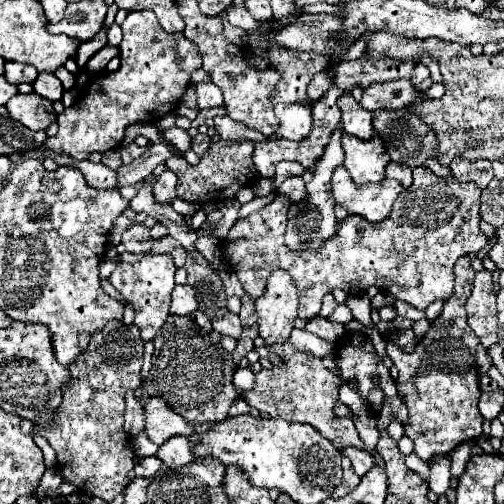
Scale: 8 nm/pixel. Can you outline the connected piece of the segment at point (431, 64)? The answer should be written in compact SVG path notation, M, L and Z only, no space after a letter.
M423 54L421 55L419 62L420 60L429 69L430 78L432 79L432 81L434 83L442 82L442 75L437 59L435 59L435 57L431 57L431 55Z

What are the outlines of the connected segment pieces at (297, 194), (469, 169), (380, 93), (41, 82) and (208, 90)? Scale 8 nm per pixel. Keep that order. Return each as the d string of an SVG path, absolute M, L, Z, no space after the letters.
M291 175L291 177L287 177L281 185L279 185L279 189L277 189L279 193L283 193L283 195L287 195L291 201L301 201L301 199L305 199L305 181L301 179L301 177L295 177L295 175Z
M463 157L453 159L453 175L459 181L473 181L479 189L485 189L493 179L493 169L487 160L467 160Z
M401 79L401 81L391 81L385 85L371 85L367 89L363 89L363 99L361 105L369 111L375 109L397 109L397 107L405 107L413 101L419 101L419 93L415 91L415 87Z
M39 73L39 77L33 83L33 89L37 95L49 101L59 101L63 95L63 85L53 73Z
M195 83L195 91L197 91L199 109L209 109L209 107L221 107L223 105L221 89L213 83Z

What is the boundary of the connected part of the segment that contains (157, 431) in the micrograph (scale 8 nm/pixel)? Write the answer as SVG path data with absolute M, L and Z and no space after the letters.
M159 397L147 399L143 413L145 413L145 429L143 431L155 445L161 445L171 435L191 437L195 433L195 427L189 425L181 415L173 413L165 405L165 401L161 401Z

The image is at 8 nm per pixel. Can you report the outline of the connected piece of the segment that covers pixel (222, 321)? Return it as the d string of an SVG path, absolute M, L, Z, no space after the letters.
M225 313L223 317L219 319L213 319L213 329L219 331L221 335L229 335L229 337L235 337L239 339L239 333L241 333L241 323L239 323L239 317L235 313Z

